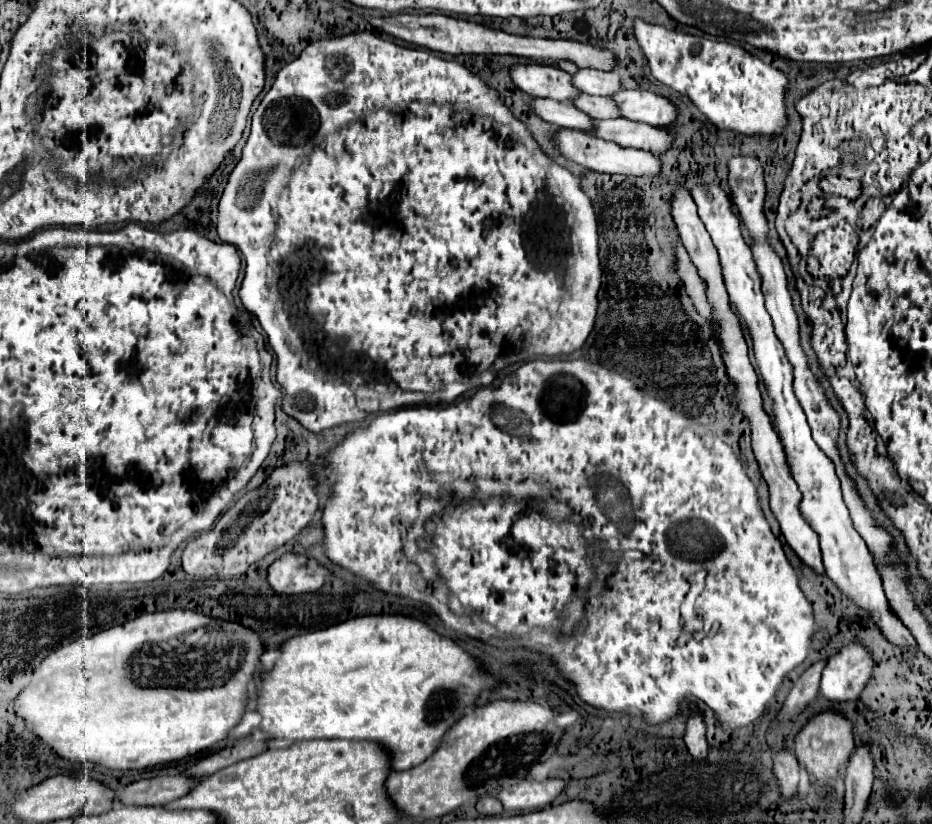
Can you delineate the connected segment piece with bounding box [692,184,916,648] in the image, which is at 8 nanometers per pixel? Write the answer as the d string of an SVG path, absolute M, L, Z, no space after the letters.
M716 184L696 186L692 190L692 198L698 206L698 214L706 226L708 234L712 236L716 250L720 254L720 264L722 264L724 282L728 288L730 302L734 304L734 308L742 316L742 320L752 336L756 370L768 388L768 396L772 398L772 412L774 412L772 424L780 436L780 442L784 448L784 458L788 464L788 472L802 492L802 500L800 500L798 508L800 508L800 514L804 516L804 520L812 526L812 530L816 530L816 534L820 538L820 550L822 550L826 574L838 584L838 588L842 588L842 592L848 592L848 596L852 596L852 600L856 600L856 604L862 604L862 608L866 608L872 614L872 620L876 622L876 626L884 632L884 636L892 644L902 646L902 648L914 646L916 644L914 636L908 634L908 628L900 622L900 618L888 610L888 600L882 590L880 574L876 572L876 568L872 564L872 556L866 548L866 542L852 526L848 508L842 500L840 480L834 472L834 464L812 440L804 410L802 410L802 406L794 394L794 388L792 388L792 370L794 368L792 368L790 360L786 358L784 346L780 344L780 340L774 334L772 318L764 308L764 298L760 292L760 276L756 272L750 246L742 238L740 218L730 210L732 202L730 202L728 194Z

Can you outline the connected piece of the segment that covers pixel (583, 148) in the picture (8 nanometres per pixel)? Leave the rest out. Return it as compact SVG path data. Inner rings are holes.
M562 128L558 134L558 148L566 158L570 158L590 170L596 170L596 172L624 174L624 176L658 176L662 170L662 162L656 156L652 156L650 152L636 150L636 148L622 148L616 142L608 142L608 140L602 140L594 134L586 134L580 130Z

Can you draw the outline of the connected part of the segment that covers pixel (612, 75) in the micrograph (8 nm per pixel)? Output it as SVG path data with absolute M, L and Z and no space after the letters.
M584 68L574 74L574 80L580 92L594 96L612 96L622 90L622 80L616 72L600 72L600 70Z

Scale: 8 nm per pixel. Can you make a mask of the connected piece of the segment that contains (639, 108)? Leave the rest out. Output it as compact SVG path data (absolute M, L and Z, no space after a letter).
M622 90L612 98L620 104L620 114L628 120L652 126L672 126L678 118L678 108L666 96L654 92Z

